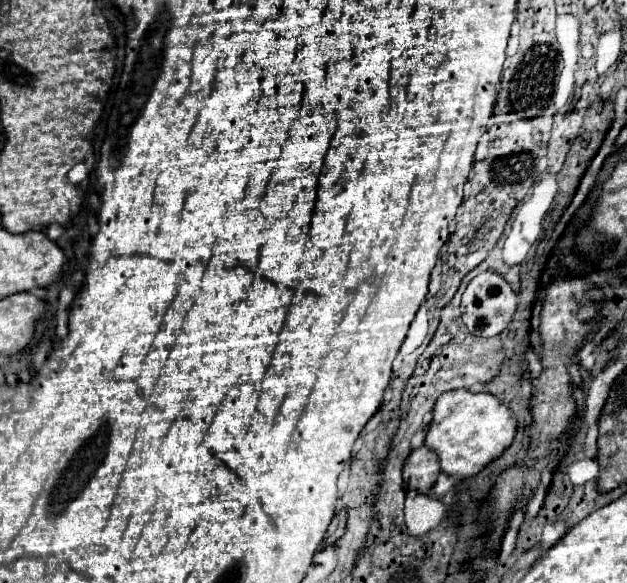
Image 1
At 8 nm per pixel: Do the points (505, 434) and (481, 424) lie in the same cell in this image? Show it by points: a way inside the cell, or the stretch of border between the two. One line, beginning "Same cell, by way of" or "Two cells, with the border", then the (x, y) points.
Same cell, by way of (495, 428)

